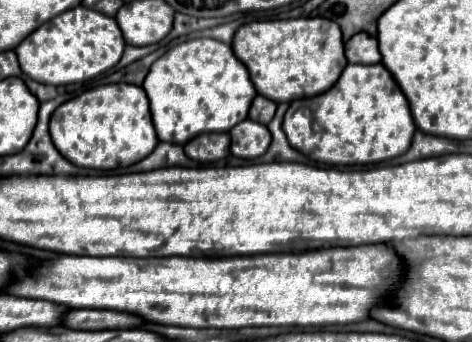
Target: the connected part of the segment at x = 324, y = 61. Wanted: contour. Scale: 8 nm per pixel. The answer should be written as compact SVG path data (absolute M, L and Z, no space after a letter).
M296 18L296 20L270 20L270 22L250 22L236 30L232 40L232 50L236 58L248 68L250 80L256 92L270 98L272 102L292 102L300 98L312 98L326 92L346 68L344 42L338 24L326 18Z

